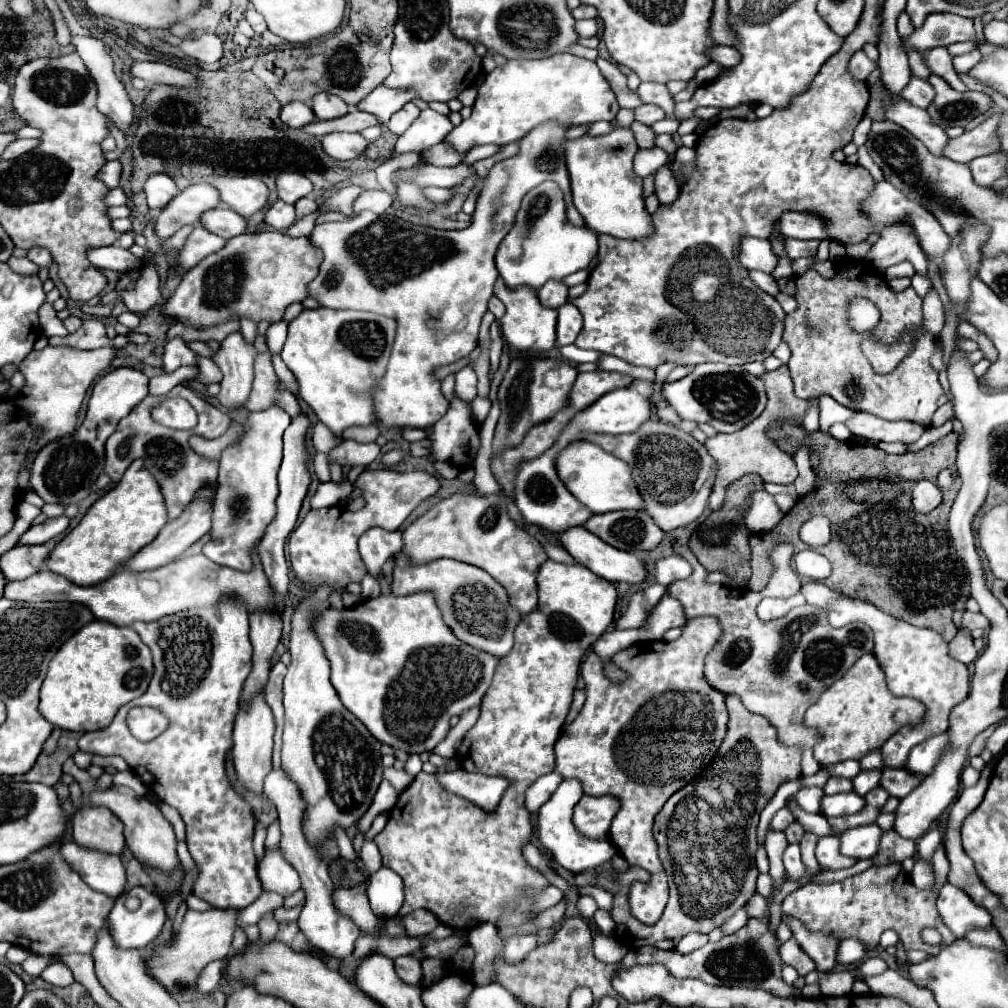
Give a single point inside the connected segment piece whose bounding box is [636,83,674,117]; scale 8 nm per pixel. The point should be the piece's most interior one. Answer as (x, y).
(656, 93)

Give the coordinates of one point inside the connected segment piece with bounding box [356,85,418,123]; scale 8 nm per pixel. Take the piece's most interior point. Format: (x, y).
(383, 102)

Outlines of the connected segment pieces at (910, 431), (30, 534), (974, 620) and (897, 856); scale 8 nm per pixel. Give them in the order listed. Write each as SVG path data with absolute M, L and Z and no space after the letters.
M856 411L852 419L846 423L848 431L856 437L868 439L868 441L886 441L886 443L912 443L922 435L922 427L914 425L910 421L884 421L876 415Z
M66 515L56 517L56 519L46 519L44 523L40 523L40 525L36 525L36 527L30 527L28 531L24 531L24 533L20 535L20 543L22 543L22 545L24 545L24 543L26 543L26 545L46 543L46 541L50 541L52 537L64 533L64 531L68 529L68 525L70 525L70 519L68 519Z
M964 611L964 619L962 619L964 627L966 629L988 629L990 627L990 621L982 615L982 613L970 613L970 611Z
M886 831L880 839L878 853L872 857L872 863L876 867L890 865L890 863L900 863L906 857L914 857L914 853L916 853L916 843L914 841L906 841L906 839L898 837L894 831Z

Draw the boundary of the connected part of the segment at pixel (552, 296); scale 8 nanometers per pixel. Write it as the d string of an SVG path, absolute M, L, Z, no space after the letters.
M548 281L540 291L538 291L538 301L544 305L544 307L550 307L550 309L558 309L566 303L568 299L568 287L560 281Z

